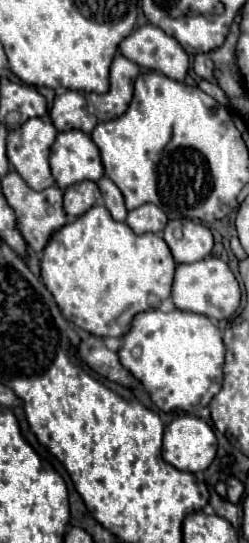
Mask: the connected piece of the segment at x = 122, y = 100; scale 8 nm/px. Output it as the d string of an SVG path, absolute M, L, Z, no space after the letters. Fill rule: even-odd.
M117 55L111 65L111 89L105 94L91 93L87 97L86 109L99 121L107 122L123 115L133 97L133 83L139 75L139 67Z

